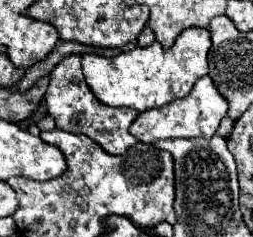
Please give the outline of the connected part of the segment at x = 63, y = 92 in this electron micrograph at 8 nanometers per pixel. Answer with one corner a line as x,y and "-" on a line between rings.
69,55
53,69
51,81
45,91
45,105
47,113
55,119
57,129
69,133
83,133
95,143
99,143
105,153
123,155
131,145
137,143
129,133
129,125
135,121
137,111
103,105
85,83
85,75
81,71
81,55

